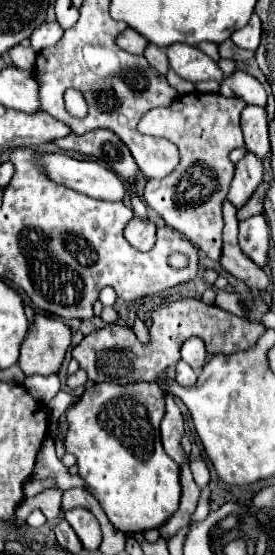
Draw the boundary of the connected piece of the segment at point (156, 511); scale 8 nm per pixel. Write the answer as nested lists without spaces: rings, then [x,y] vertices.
[[[99,382],[99,384],[93,384],[91,388],[87,388],[83,392],[83,396],[73,404],[71,410],[65,412],[65,418],[67,418],[67,432],[65,432],[65,438],[63,438],[63,446],[67,452],[71,452],[75,458],[77,458],[77,466],[79,466],[79,476],[87,482],[87,490],[89,494],[93,494],[97,498],[97,502],[101,504],[103,512],[107,514],[107,518],[111,520],[111,524],[121,530],[121,532],[127,532],[127,534],[133,534],[133,532],[143,532],[143,530],[151,530],[151,528],[161,528],[177,510],[179,510],[179,498],[181,498],[181,484],[179,484],[179,464],[163,450],[161,446],[161,434],[159,434],[159,424],[165,416],[165,392],[163,388],[157,384],[157,382],[135,382],[135,384],[109,384],[109,382]]]

